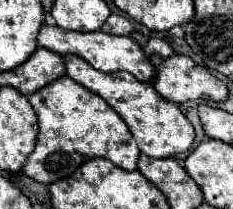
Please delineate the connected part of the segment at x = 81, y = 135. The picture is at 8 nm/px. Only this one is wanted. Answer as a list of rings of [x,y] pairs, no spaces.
[[[57,78],[53,84],[33,92],[29,102],[39,120],[39,136],[35,150],[29,154],[23,166],[25,176],[43,184],[51,184],[71,176],[83,162],[97,156],[111,160],[115,166],[127,172],[137,168],[137,158],[141,152],[137,144],[131,144],[133,136],[123,124],[121,116],[117,116],[117,112],[101,96],[73,82],[73,78]]]

